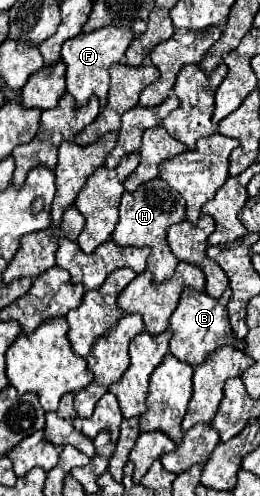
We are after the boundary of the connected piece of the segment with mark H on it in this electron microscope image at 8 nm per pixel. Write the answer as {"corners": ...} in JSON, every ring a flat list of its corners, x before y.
{"corners":[[154,178,142,184,136,192,126,192,122,196,120,220,116,224,112,240,118,242,120,246,148,246,150,248,148,270,154,274,154,282,164,282,164,278,170,278,174,274,174,268,180,262,166,244,166,232,172,224,184,218,186,218,184,198,176,190,172,190,162,178]]}

